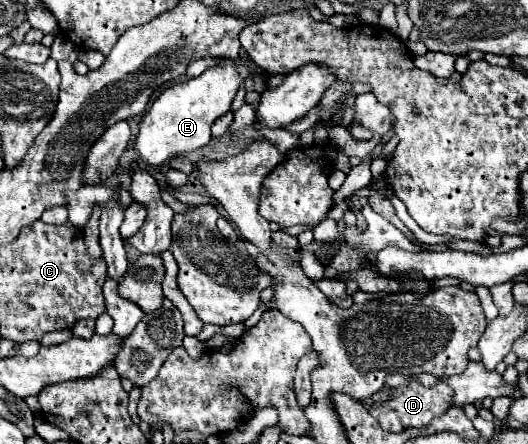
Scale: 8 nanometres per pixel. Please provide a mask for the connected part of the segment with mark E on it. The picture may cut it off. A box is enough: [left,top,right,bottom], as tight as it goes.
[135,59,261,167]

